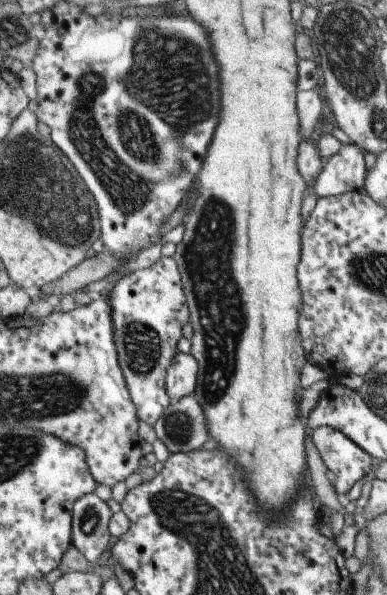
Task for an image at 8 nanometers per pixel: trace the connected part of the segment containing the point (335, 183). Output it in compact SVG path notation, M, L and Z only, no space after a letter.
M352 141L343 145L335 156L327 160L325 170L310 187L310 192L320 199L352 190L364 190L368 171L364 151L367 152Z

